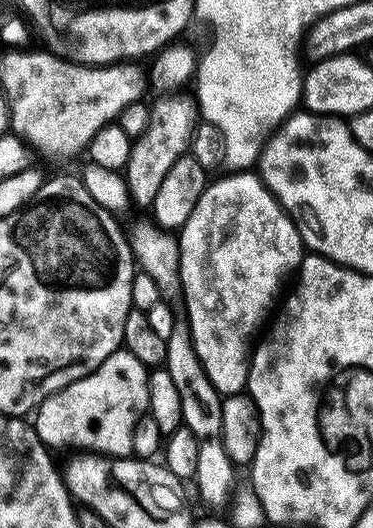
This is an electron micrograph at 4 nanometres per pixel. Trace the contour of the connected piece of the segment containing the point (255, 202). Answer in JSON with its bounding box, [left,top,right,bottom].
[179,173,303,396]

